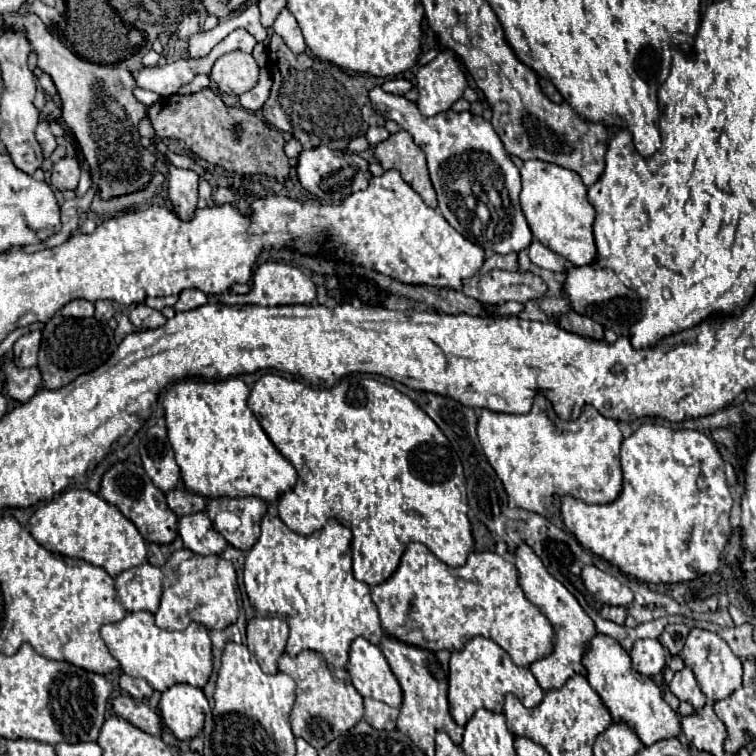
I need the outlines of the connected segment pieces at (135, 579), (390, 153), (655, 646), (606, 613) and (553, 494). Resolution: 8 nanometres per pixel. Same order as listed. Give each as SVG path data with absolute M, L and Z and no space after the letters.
M151 563L131 567L115 577L115 589L127 611L151 611L155 613L161 597L163 573Z
M399 131L387 141L379 143L375 147L375 157L379 159L383 169L399 169L403 181L409 183L431 209L437 209L437 197L429 181L425 155L407 131Z
M639 639L629 655L633 661L633 669L647 677L653 677L665 669L667 653L657 639Z
M605 605L605 607L601 609L601 615L603 615L605 619L609 619L609 621L615 621L615 623L623 625L627 613L625 613L623 607L611 607L611 605Z
M543 395L535 397L533 409L527 415L507 415L483 409L477 423L477 435L489 465L495 469L509 495L509 507L519 507L551 517L559 511L557 497L575 495L585 503L611 503L621 491L623 477L619 465L619 447L623 435L613 419L603 417L591 405L585 405L575 421L563 421L557 417L551 403Z

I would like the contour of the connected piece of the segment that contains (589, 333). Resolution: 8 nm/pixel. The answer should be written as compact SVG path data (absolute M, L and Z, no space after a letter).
M567 311L559 321L557 321L565 331L577 333L577 335L585 335L589 339L603 339L603 327L599 323L595 323L593 319L579 315L575 311Z

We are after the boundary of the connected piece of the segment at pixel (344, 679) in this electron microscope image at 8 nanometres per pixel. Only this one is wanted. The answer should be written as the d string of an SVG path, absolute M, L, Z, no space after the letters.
M301 651L297 657L283 653L279 671L291 675L297 683L297 699L291 709L291 729L295 737L305 739L315 749L323 749L337 735L355 727L363 717L363 697L353 687L345 669L335 669L317 651Z

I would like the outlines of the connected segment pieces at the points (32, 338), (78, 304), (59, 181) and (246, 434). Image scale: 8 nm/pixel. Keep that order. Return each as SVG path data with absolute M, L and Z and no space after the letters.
M31 331L21 339L17 339L17 343L13 345L13 357L21 367L33 367L37 363L39 341L41 341L41 331Z
M75 299L71 303L67 303L61 313L65 317L93 317L95 313L95 305L91 301L85 301L85 299Z
M63 157L53 165L51 183L59 189L77 189L79 183L79 161L75 157Z
M229 377L223 381L179 381L169 387L163 401L167 431L177 465L181 467L181 477L189 491L197 491L197 495L201 497L255 495L263 501L277 501L281 493L293 489L297 471L271 443L257 417L247 407L247 397L249 387L237 377Z

